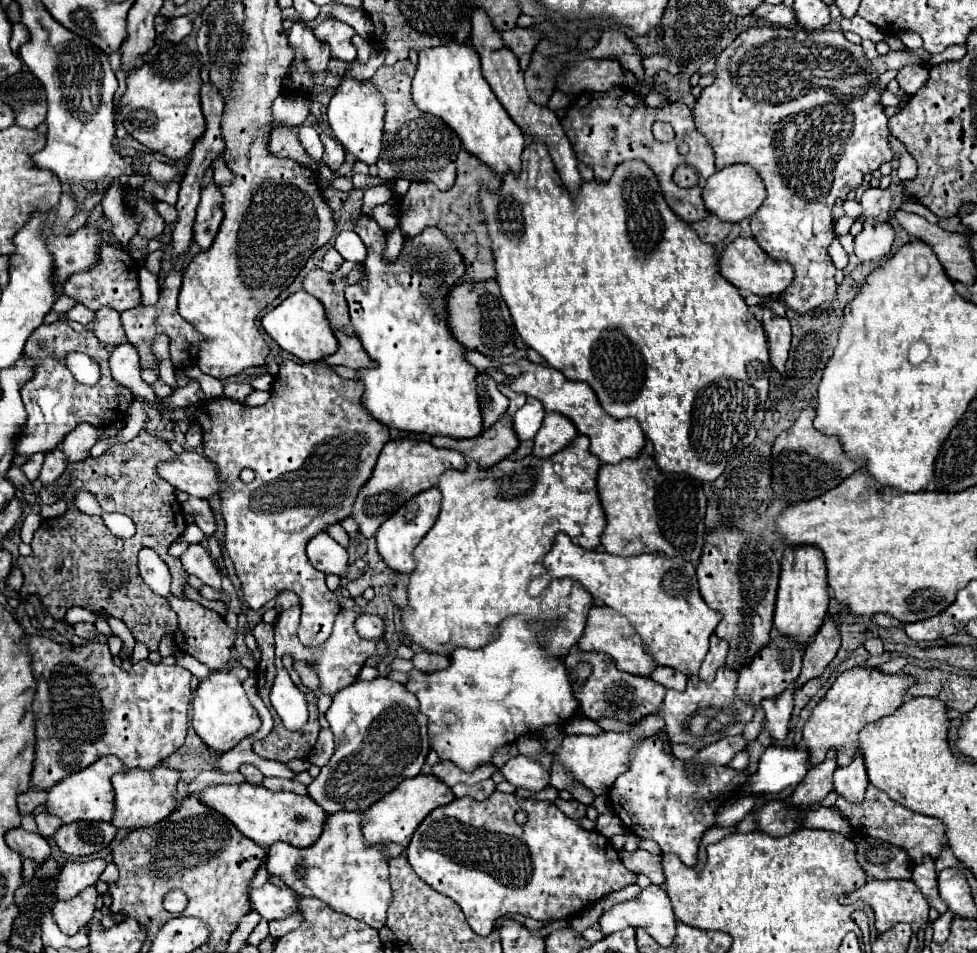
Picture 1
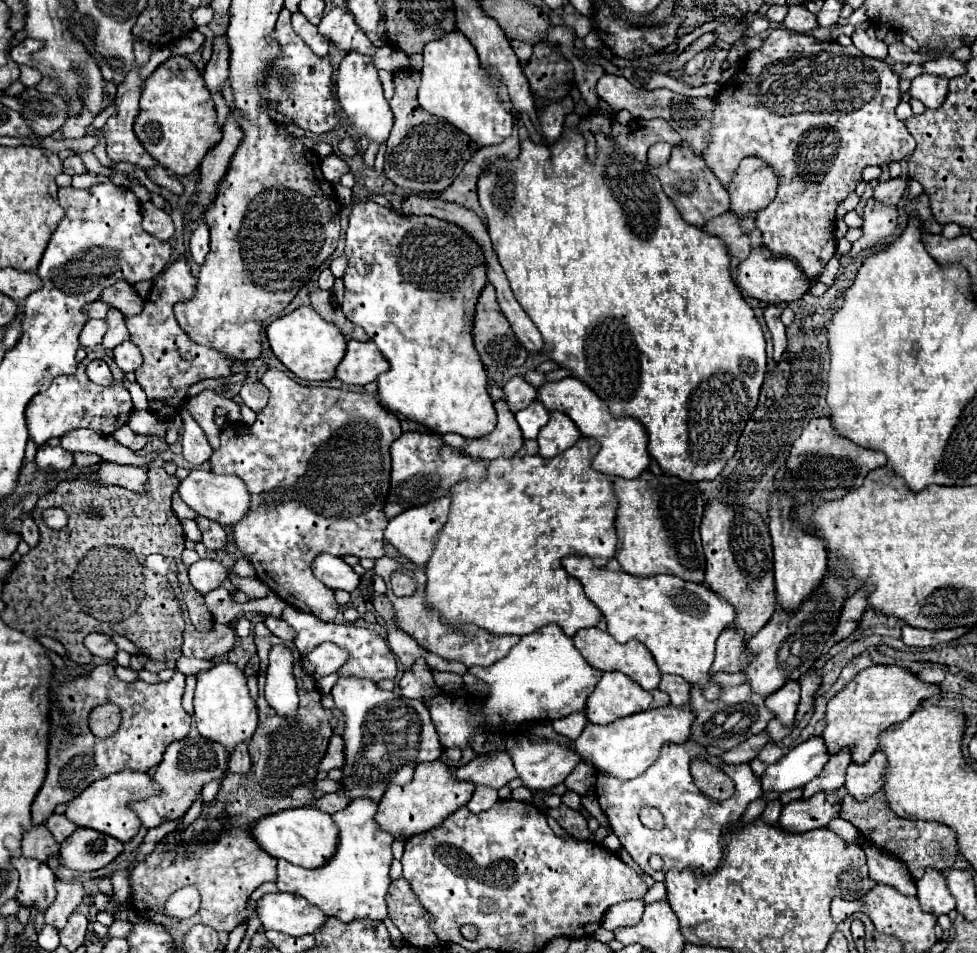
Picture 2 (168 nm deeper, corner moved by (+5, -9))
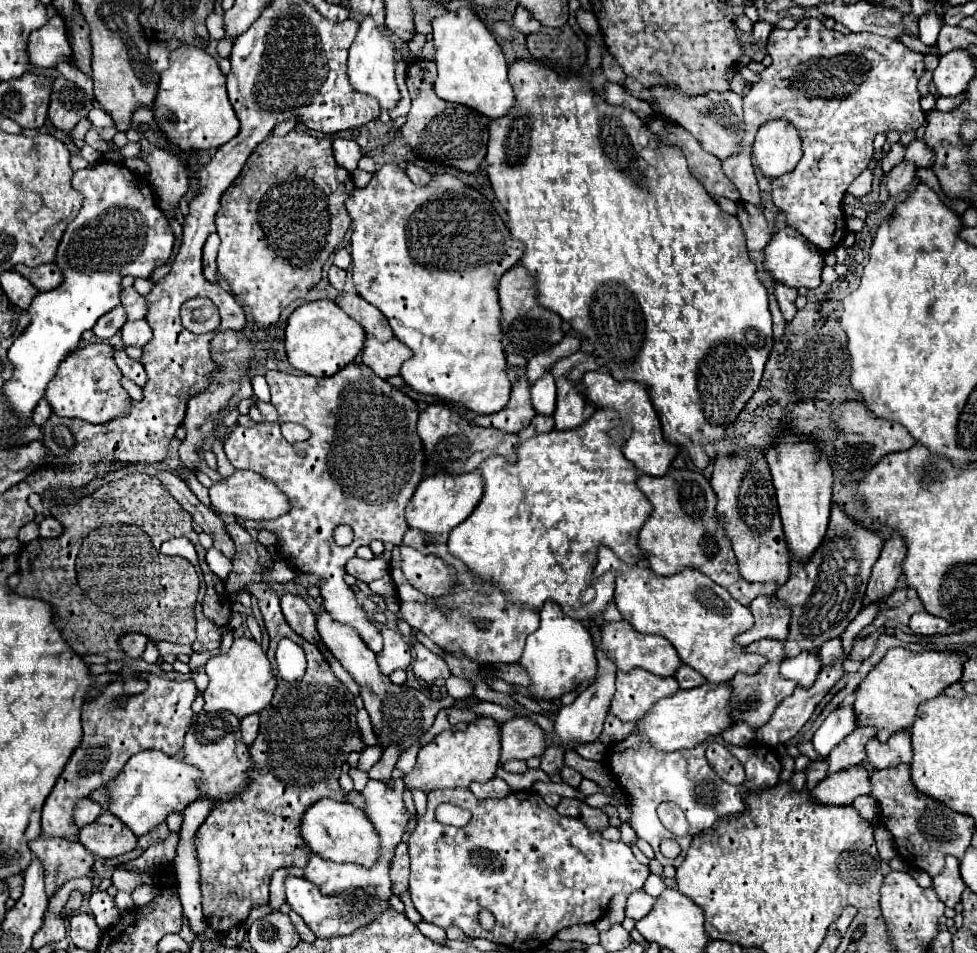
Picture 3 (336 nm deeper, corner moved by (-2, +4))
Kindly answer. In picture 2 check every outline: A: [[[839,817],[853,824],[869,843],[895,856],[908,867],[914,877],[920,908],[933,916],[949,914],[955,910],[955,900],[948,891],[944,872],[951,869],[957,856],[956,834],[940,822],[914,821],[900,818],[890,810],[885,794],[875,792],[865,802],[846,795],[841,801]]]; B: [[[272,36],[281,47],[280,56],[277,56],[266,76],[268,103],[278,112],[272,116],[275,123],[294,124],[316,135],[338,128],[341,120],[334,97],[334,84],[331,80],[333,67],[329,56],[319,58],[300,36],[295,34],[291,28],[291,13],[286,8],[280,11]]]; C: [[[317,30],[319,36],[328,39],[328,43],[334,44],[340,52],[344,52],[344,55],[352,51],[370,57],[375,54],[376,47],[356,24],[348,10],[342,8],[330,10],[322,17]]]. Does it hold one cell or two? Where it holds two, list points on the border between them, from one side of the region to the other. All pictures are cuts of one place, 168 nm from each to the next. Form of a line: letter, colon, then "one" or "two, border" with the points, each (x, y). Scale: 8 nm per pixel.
A: two, border (943, 872), (928, 867), (915, 880)
B: one
C: one

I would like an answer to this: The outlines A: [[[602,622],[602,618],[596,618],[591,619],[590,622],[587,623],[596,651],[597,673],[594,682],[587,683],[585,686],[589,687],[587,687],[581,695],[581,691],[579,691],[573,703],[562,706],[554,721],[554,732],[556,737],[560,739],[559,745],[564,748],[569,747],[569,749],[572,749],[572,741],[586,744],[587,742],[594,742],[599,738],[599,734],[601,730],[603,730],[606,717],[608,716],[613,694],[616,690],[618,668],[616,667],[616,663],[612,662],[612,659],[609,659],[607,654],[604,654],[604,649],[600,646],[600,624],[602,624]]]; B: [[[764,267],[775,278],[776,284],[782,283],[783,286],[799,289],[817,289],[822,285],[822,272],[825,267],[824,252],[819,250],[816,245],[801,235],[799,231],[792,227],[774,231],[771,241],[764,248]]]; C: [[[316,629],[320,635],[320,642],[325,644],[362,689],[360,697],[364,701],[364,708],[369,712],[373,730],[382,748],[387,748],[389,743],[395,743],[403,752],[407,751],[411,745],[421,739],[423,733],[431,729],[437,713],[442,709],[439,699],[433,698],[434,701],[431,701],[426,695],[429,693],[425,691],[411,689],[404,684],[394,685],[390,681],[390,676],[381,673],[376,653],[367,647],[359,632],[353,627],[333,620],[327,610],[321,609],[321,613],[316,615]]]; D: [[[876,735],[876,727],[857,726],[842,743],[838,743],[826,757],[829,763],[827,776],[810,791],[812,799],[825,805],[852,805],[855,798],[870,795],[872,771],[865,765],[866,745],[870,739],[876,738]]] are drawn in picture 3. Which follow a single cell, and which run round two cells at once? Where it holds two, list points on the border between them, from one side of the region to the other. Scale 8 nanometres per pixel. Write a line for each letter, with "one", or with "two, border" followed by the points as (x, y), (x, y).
A: one
B: one
C: one
D: two, border (864, 764), (859, 763), (847, 766), (827, 776)

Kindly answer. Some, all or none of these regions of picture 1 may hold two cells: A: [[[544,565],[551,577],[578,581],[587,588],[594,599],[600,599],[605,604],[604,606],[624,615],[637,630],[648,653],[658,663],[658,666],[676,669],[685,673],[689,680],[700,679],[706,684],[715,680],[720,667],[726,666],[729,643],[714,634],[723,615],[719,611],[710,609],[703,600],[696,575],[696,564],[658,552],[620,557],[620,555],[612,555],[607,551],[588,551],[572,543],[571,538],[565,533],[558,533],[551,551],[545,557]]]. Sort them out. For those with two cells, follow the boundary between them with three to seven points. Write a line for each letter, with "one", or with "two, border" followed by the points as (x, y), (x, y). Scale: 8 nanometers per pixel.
A: two, border (714, 634), (709, 639), (709, 648), (699, 667), (698, 678)

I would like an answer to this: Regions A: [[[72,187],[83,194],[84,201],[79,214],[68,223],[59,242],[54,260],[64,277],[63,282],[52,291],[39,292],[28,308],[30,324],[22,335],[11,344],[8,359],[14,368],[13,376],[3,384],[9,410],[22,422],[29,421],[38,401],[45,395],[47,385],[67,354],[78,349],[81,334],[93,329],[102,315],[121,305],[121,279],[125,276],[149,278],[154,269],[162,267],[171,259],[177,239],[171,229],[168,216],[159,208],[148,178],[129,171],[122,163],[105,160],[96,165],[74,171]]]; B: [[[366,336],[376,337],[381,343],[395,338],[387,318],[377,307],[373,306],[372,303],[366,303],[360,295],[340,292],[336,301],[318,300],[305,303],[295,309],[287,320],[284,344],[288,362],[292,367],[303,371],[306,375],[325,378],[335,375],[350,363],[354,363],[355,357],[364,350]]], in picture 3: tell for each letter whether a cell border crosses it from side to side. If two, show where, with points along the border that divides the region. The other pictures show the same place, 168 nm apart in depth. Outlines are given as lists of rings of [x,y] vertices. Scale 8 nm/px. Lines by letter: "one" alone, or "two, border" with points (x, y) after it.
A: one
B: two, border (335, 302), (360, 324), (366, 335)

